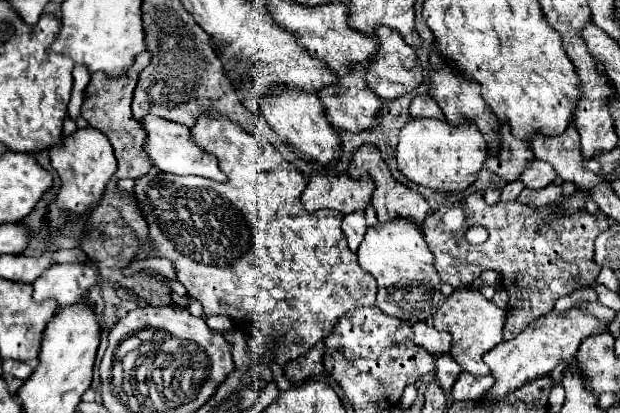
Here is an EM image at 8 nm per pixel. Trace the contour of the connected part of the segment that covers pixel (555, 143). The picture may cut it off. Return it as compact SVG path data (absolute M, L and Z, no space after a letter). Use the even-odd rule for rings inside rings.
M568 127L562 135L558 137L544 137L544 135L538 135L538 139L532 139L530 141L530 147L536 155L536 159L540 161L548 161L556 171L558 171L558 177L566 179L566 181L572 181L576 187L594 187L594 183L598 183L598 175L590 173L584 169L584 161L578 159L578 131L576 127Z

